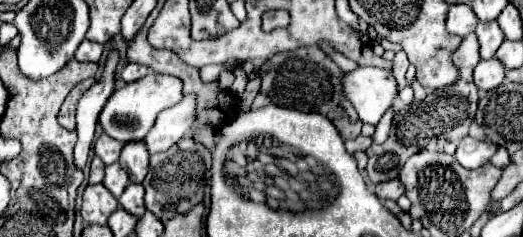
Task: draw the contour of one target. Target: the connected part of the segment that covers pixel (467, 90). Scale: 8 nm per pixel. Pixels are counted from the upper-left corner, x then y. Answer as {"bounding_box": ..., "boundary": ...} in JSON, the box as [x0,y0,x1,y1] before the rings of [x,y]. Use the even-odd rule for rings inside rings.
{"bounding_box":[365,32,481,184],"boundary":[[[473,32],[463,38],[463,42],[457,48],[457,52],[453,54],[453,58],[455,58],[455,66],[459,70],[459,80],[455,84],[451,84],[449,88],[439,88],[439,90],[427,94],[425,100],[419,100],[419,102],[415,100],[415,102],[407,104],[405,108],[401,108],[395,116],[389,138],[381,146],[371,144],[365,150],[369,156],[367,176],[373,184],[397,178],[405,160],[411,158],[413,154],[421,152],[427,146],[427,140],[435,138],[435,130],[437,130],[437,138],[445,138],[447,142],[459,142],[469,134],[469,126],[475,118],[477,100],[479,100],[477,86],[473,84],[473,68],[481,60],[479,58],[479,42]],[[405,120],[409,120],[409,122],[405,122]]]}

